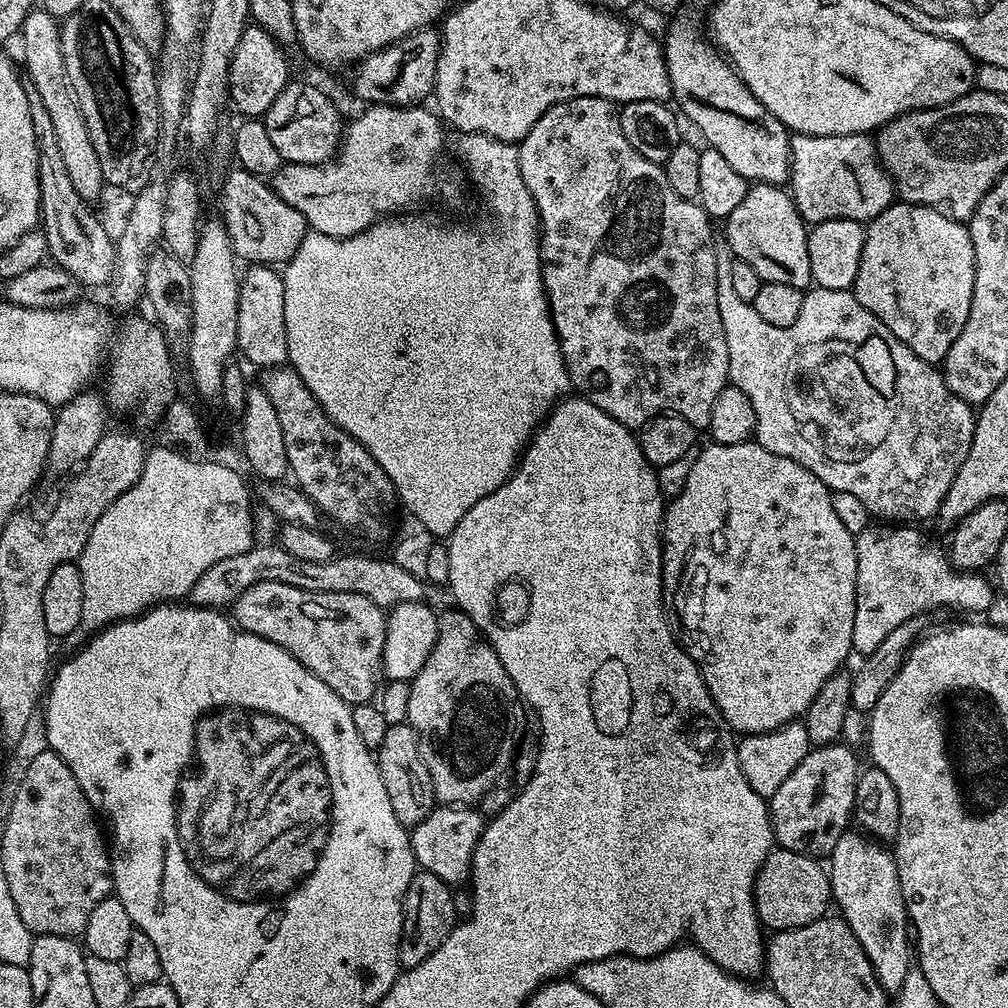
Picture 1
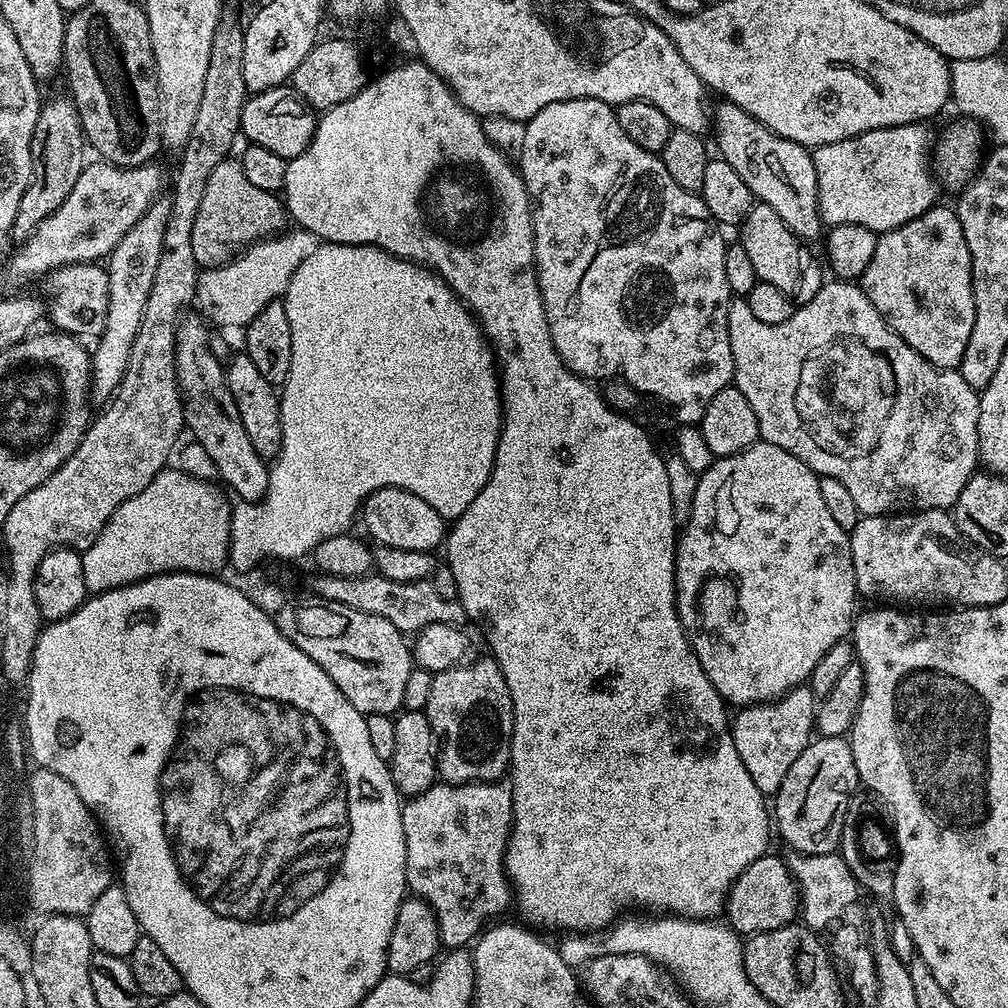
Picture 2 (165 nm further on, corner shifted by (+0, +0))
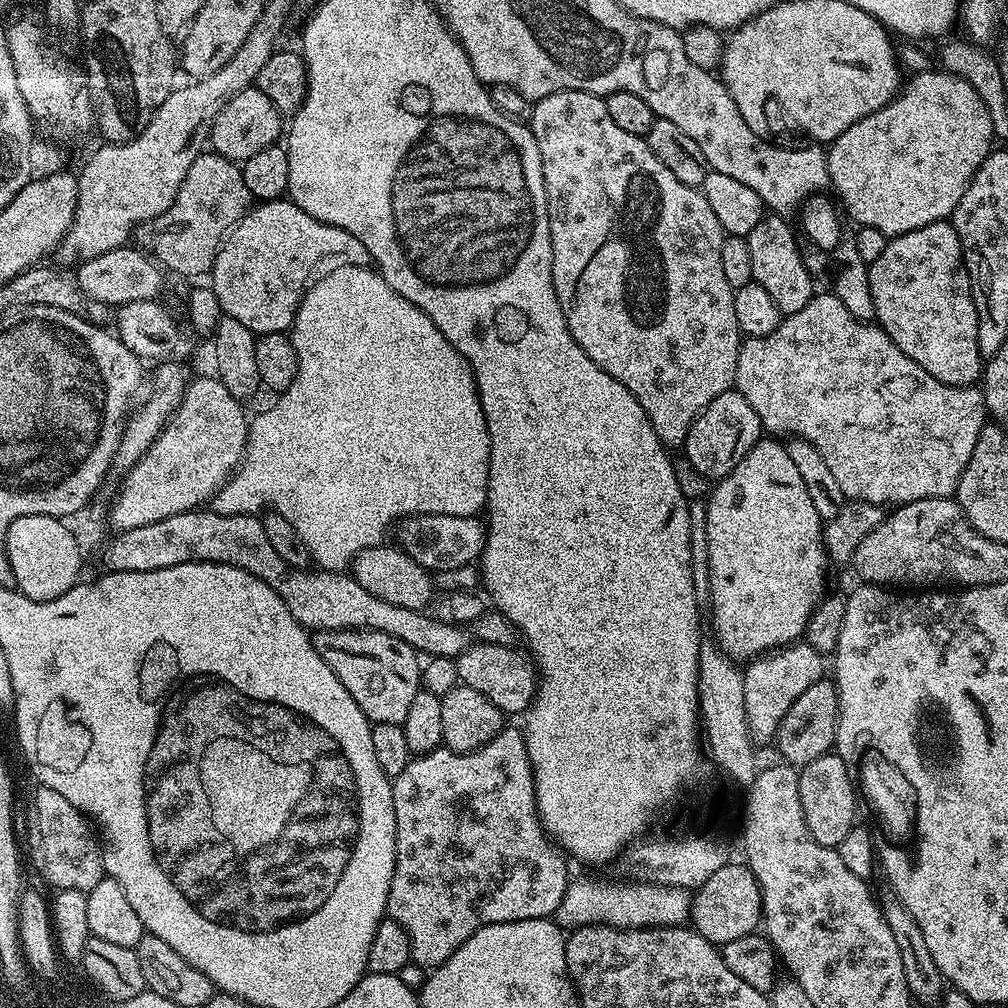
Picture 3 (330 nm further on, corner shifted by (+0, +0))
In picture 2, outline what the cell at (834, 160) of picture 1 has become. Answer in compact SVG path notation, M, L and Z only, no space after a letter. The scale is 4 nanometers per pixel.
M921 122L919 124L903 124L902 126L890 126L889 128L879 128L858 134L854 138L846 138L842 142L830 142L817 148L811 149L812 161L814 162L814 174L818 174L818 206L820 207L820 218L825 225L834 224L861 224L866 226L871 232L877 234L889 232L930 210L936 203L937 181L934 179L933 169L930 167L930 149L934 144L933 133L928 133L929 125Z

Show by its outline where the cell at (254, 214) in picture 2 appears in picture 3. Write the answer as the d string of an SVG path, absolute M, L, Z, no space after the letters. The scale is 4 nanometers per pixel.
M204 150L186 173L170 210L158 214L158 218L139 224L134 240L169 273L172 271L180 276L200 276L204 272L205 275L211 273L222 241L240 223L240 219L253 204L250 190L246 190L241 165L237 161L218 156L211 150Z

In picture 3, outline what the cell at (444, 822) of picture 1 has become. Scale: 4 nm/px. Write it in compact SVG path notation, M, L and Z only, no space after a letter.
M505 726L490 742L486 742L473 752L455 752L446 747L435 748L424 756L413 756L411 762L392 780L392 801L394 802L394 818L396 819L396 865L390 882L388 895L387 919L398 922L406 930L410 938L411 963L423 970L437 968L466 938L470 938L478 930L491 924L505 924L519 920L542 920L555 917L558 902L562 902L562 894L566 894L570 873L569 861L560 845L552 836L544 831L540 824L540 814L536 810L536 787L534 774L530 766L530 754L526 750L524 733L519 727Z

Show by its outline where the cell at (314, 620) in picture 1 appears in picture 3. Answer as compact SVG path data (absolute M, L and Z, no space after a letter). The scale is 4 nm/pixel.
M369 628L317 631L312 644L372 724L404 723L414 694L422 688L422 660L416 649L402 638Z

